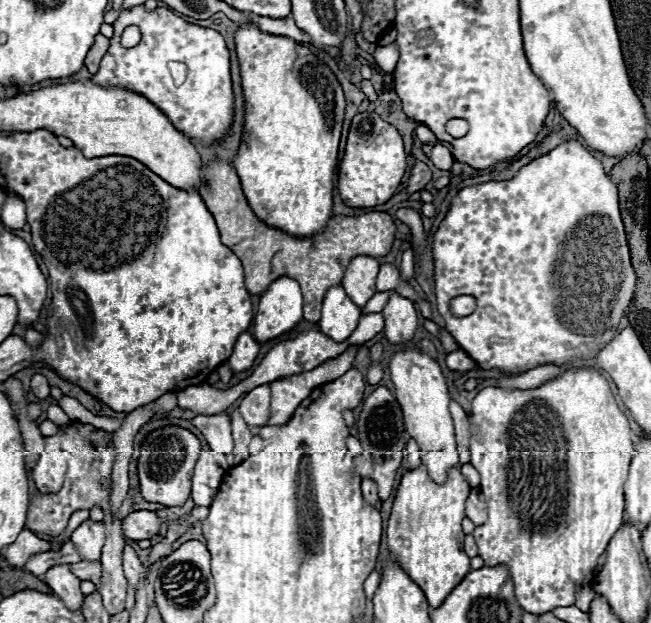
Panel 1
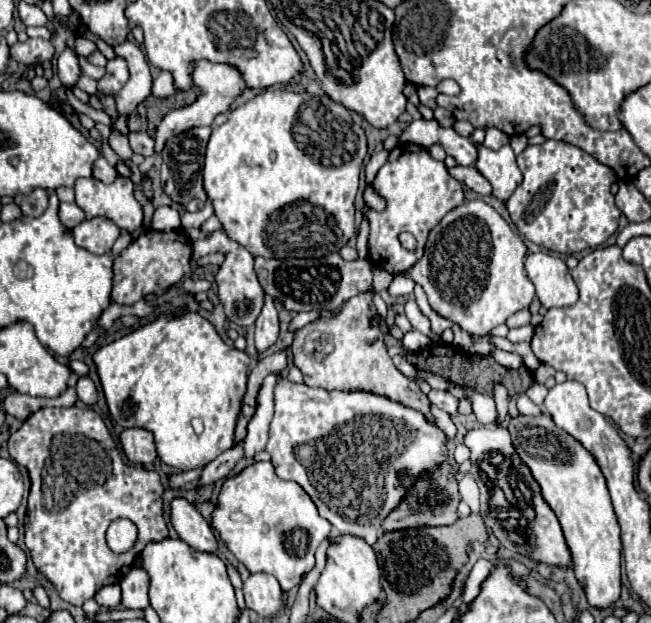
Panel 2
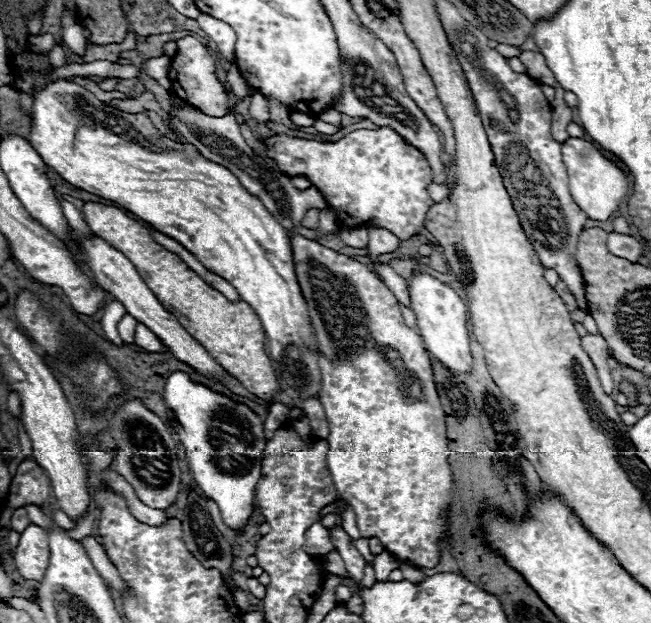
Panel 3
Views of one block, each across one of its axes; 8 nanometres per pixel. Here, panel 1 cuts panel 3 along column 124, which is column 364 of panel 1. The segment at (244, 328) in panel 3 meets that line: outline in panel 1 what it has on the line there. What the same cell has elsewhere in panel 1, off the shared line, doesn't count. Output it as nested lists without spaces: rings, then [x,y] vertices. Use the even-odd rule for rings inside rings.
[[[214,158],[208,166],[204,166],[204,186],[198,188],[198,194],[206,202],[208,210],[214,214],[218,230],[222,234],[222,244],[226,244],[244,264],[246,288],[250,294],[262,296],[268,286],[288,276],[296,280],[304,294],[304,318],[314,324],[320,320],[320,308],[326,292],[334,286],[342,284],[344,272],[356,256],[382,258],[392,250],[392,242],[396,236],[396,224],[386,212],[368,212],[362,216],[332,216],[324,232],[312,238],[292,238],[280,230],[272,230],[260,222],[240,188],[240,180],[232,166]]]

